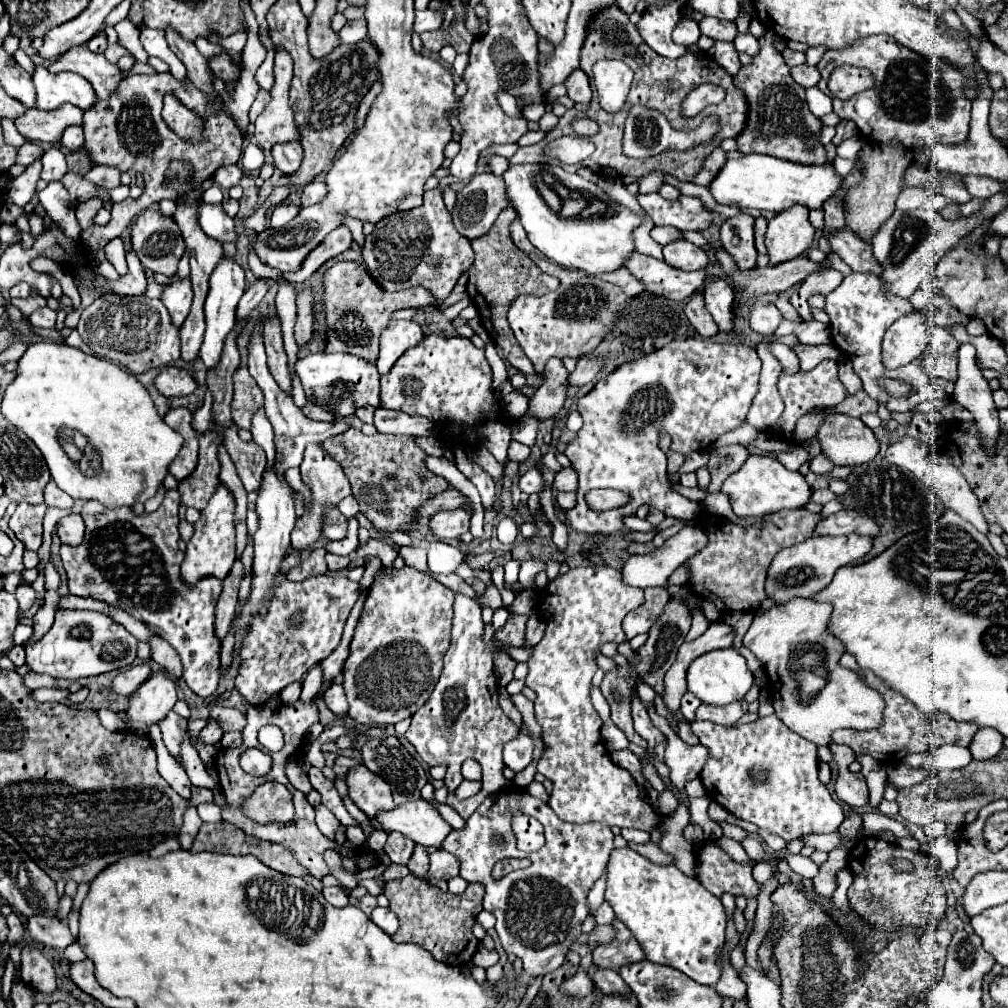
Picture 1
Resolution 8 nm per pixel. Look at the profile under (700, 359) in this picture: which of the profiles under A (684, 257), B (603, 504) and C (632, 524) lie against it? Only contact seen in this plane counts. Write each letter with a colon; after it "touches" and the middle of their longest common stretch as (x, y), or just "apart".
A: apart
B: touches (601, 488)
C: touches (623, 520)

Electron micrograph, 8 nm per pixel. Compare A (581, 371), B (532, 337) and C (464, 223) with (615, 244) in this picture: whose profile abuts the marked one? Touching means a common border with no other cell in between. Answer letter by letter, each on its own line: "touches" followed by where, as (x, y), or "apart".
A: apart
B: touches (556, 262)
C: touches (505, 190)

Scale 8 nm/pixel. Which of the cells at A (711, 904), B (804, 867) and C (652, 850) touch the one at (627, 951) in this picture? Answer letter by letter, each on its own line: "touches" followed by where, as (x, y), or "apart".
A: touches (632, 934)
B: apart
C: apart

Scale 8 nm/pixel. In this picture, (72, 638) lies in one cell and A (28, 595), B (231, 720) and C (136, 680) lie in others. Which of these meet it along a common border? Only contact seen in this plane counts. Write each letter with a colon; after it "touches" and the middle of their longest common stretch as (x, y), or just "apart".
A: apart
B: apart
C: touches (129, 666)

